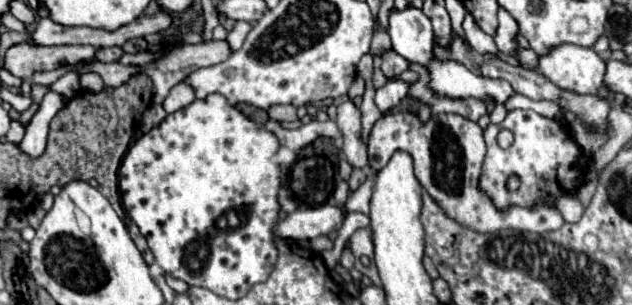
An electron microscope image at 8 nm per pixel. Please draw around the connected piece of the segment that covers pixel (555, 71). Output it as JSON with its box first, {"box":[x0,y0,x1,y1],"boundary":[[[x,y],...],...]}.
{"box":[539,43,611,97],"boundary":[[[565,43],[561,47],[555,47],[549,55],[539,57],[539,69],[557,87],[569,89],[569,91],[579,93],[579,95],[607,97],[611,93],[609,87],[605,85],[605,79],[603,79],[605,77],[605,71],[607,71],[607,65],[605,65],[603,57],[599,57],[589,47],[577,47],[577,45],[571,45],[571,43]]]}

